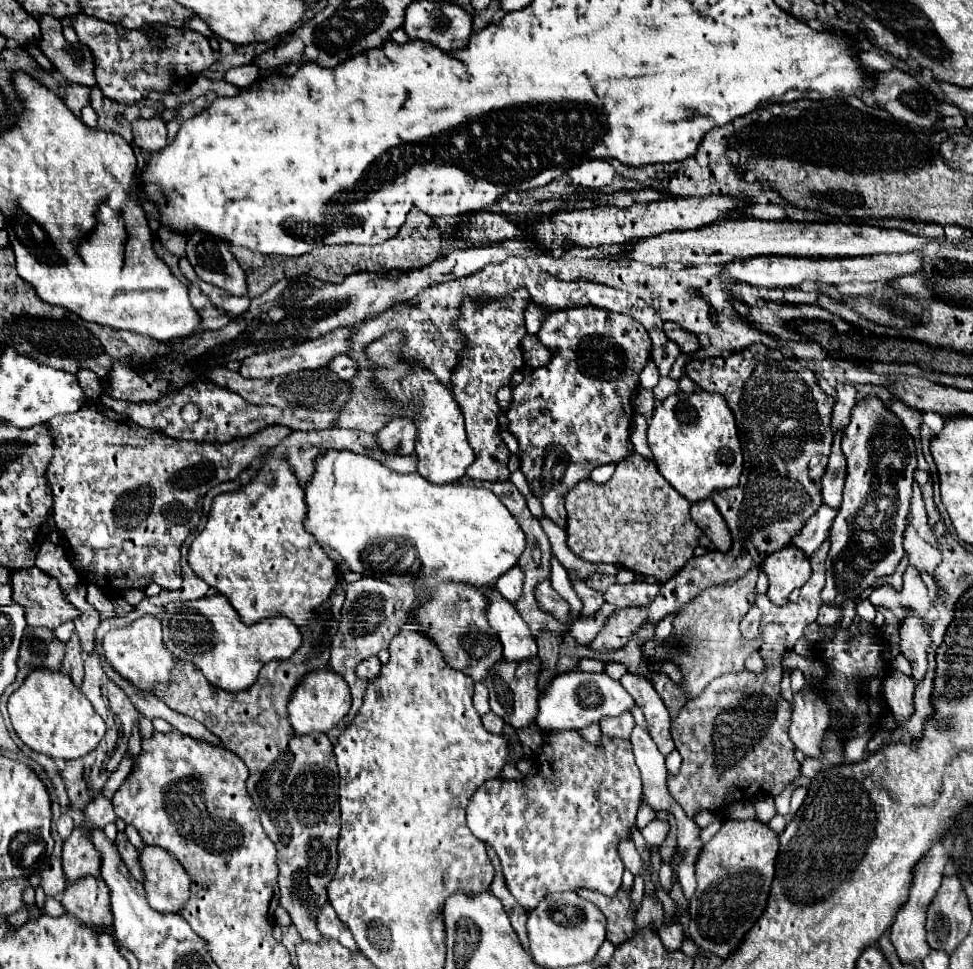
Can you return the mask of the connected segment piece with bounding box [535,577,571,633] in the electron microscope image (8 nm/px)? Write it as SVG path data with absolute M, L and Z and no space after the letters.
M549 577L545 581L537 583L537 587L535 587L535 601L537 601L539 609L543 609L555 621L559 621L563 625L563 633L567 633L569 619L571 619L571 615L569 615L569 603L553 589Z

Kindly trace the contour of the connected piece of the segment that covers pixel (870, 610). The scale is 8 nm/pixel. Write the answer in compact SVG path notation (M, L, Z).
M867 599L857 601L857 615L861 617L861 629L867 631L867 627L869 627L869 625L873 623L873 619L875 619L875 607L873 607Z

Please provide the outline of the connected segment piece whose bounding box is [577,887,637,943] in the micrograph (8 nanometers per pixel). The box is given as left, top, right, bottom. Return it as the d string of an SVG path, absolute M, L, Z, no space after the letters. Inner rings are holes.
M623 887L615 893L615 897L608 897L595 891L579 889L579 897L591 901L601 909L601 913L607 917L607 941L613 943L625 943L633 933L637 933L633 899L631 891L625 891Z

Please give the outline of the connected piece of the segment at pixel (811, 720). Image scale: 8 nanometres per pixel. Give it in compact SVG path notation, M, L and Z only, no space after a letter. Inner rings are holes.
M805 685L799 693L795 693L793 717L789 727L789 739L795 749L803 751L805 757L821 757L821 741L825 729L829 727L829 709L817 697L817 689L813 685Z

